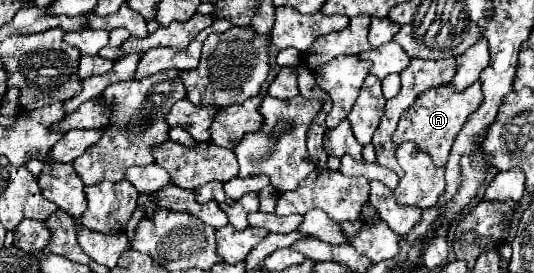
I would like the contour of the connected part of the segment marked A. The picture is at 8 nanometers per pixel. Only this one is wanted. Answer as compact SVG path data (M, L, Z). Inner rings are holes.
M480 81L472 83L468 89L464 91L456 91L452 87L452 83L446 85L438 85L436 89L428 89L426 93L422 93L418 97L416 103L412 103L412 109L408 109L406 113L402 113L398 127L394 131L394 143L400 145L404 141L414 141L418 149L422 149L424 153L428 153L434 163L438 167L444 167L452 149L454 139L458 137L462 125L468 121L468 117L482 105L482 89L480 89Z

